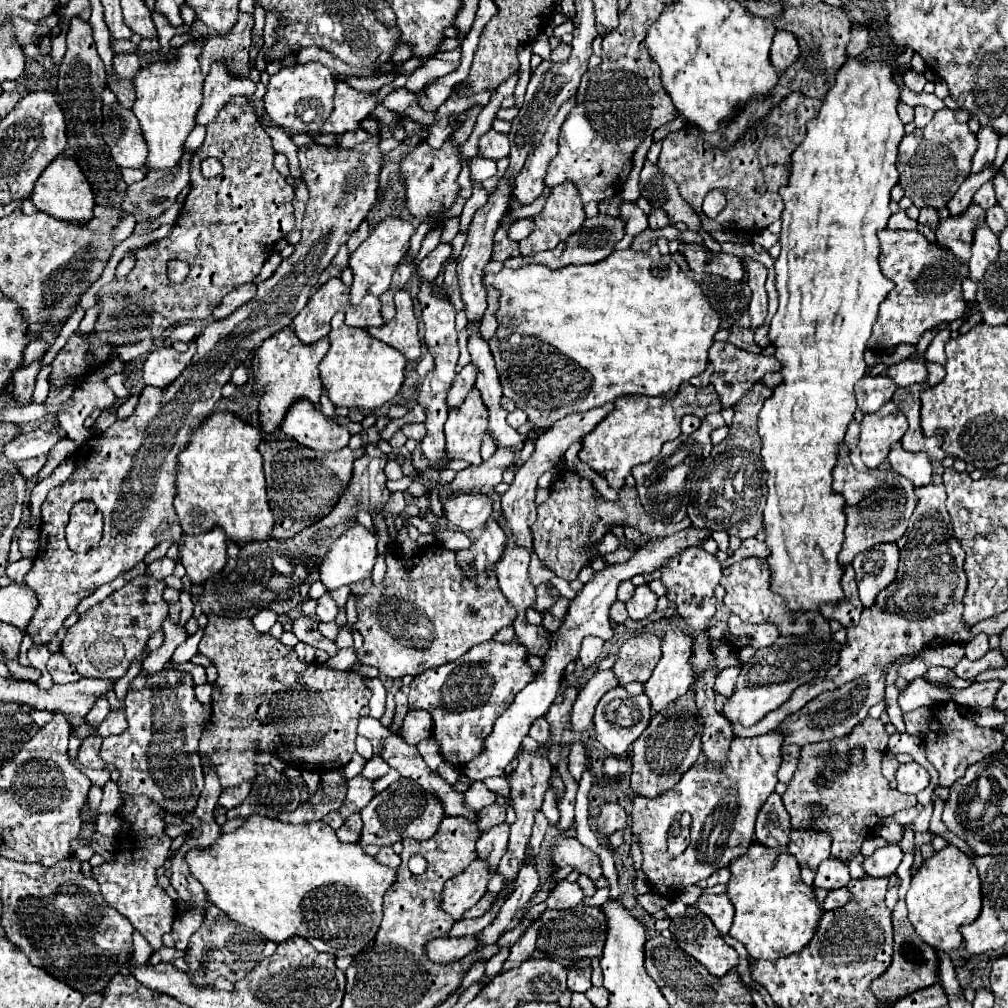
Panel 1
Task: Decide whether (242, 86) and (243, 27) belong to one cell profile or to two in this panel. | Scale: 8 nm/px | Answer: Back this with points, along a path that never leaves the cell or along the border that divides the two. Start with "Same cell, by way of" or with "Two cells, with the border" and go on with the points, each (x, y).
Two cells, with the border (205, 77), (208, 75), (211, 65), (218, 60), (226, 61), (227, 71), (230, 71), (233, 75), (250, 77)

